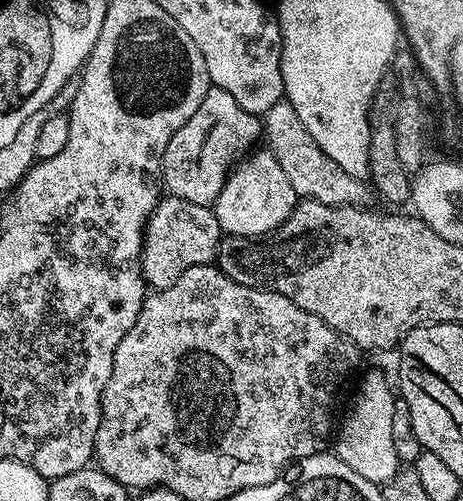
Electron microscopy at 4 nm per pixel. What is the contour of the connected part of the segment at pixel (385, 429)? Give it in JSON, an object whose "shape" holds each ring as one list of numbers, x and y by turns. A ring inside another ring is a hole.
{"shape":[[376,368,369,370,359,382,355,403,352,404,343,427,340,430,338,427,333,450,345,464,349,464,349,468,353,468,353,472,357,472,357,476,365,476,365,480,382,484,401,469,399,457,393,449,393,408,397,394,381,371]]}

